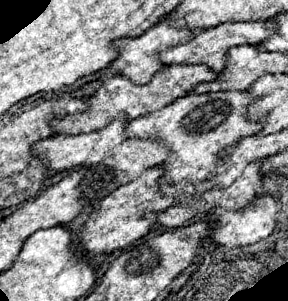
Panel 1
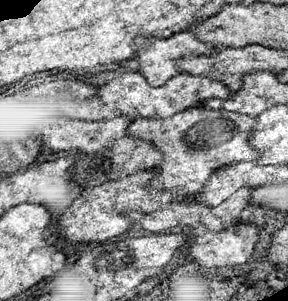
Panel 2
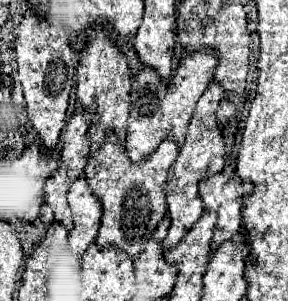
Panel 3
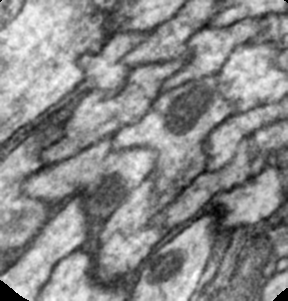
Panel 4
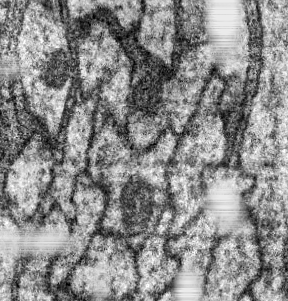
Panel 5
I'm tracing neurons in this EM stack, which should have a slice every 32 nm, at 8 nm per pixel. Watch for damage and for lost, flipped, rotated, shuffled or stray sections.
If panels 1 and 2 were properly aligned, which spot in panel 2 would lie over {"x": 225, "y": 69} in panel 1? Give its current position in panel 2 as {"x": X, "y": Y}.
{"x": 242, "y": 91}

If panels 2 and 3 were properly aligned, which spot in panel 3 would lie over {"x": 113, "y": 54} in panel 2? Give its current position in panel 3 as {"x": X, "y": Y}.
{"x": 245, "y": 160}

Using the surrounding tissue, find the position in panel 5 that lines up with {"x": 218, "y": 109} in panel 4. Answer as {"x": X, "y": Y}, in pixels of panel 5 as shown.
{"x": 112, "y": 229}

